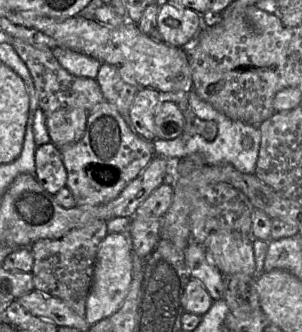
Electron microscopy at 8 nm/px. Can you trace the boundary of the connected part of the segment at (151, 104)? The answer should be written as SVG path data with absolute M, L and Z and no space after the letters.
M153 89L137 92L130 110L130 126L143 139L153 142L155 134L155 109L161 102L161 94Z

